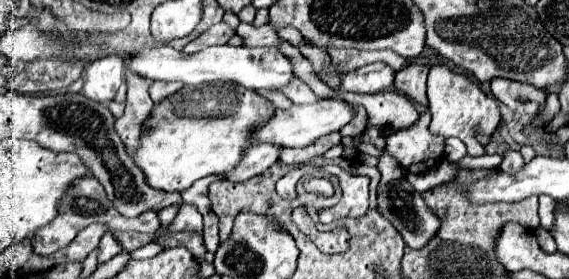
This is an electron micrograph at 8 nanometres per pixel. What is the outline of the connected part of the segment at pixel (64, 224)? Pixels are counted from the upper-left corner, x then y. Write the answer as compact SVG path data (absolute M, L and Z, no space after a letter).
M84 178L82 182L76 182L70 188L70 194L66 194L66 198L62 198L62 210L58 210L58 218L54 218L54 222L46 224L42 230L38 230L32 238L32 246L38 254L52 254L60 248L64 248L66 244L72 242L72 238L84 230L90 224L106 224L112 232L156 232L160 226L158 214L154 210L148 210L136 218L126 218L122 214L118 214L118 210L114 208L114 204L108 200L104 186L96 180L96 178Z

